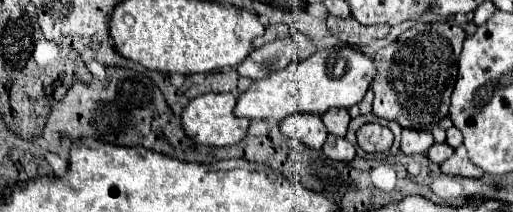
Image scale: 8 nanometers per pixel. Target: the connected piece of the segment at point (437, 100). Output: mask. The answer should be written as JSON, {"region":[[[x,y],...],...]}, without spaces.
{"region":[[[455,21],[417,23],[403,31],[395,41],[375,53],[375,79],[371,83],[375,93],[375,115],[399,123],[403,129],[433,129],[449,113],[449,97],[457,81],[457,57],[465,41],[465,31]]]}

